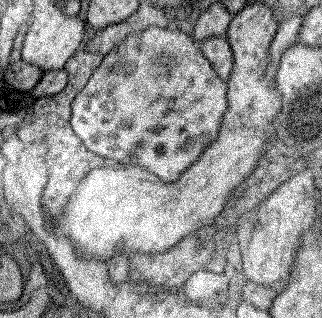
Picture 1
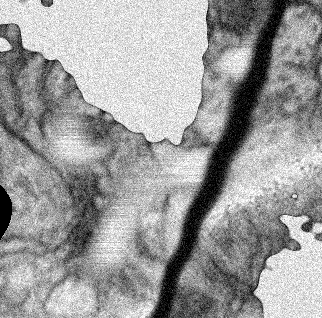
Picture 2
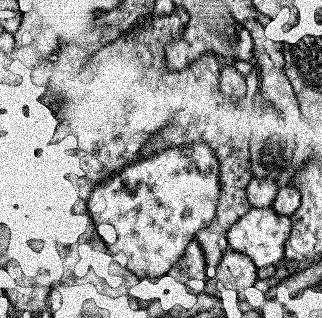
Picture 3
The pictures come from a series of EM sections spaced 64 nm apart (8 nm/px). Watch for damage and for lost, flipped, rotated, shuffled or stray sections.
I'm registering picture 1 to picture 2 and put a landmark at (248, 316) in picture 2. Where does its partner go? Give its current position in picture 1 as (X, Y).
(161, 317)

